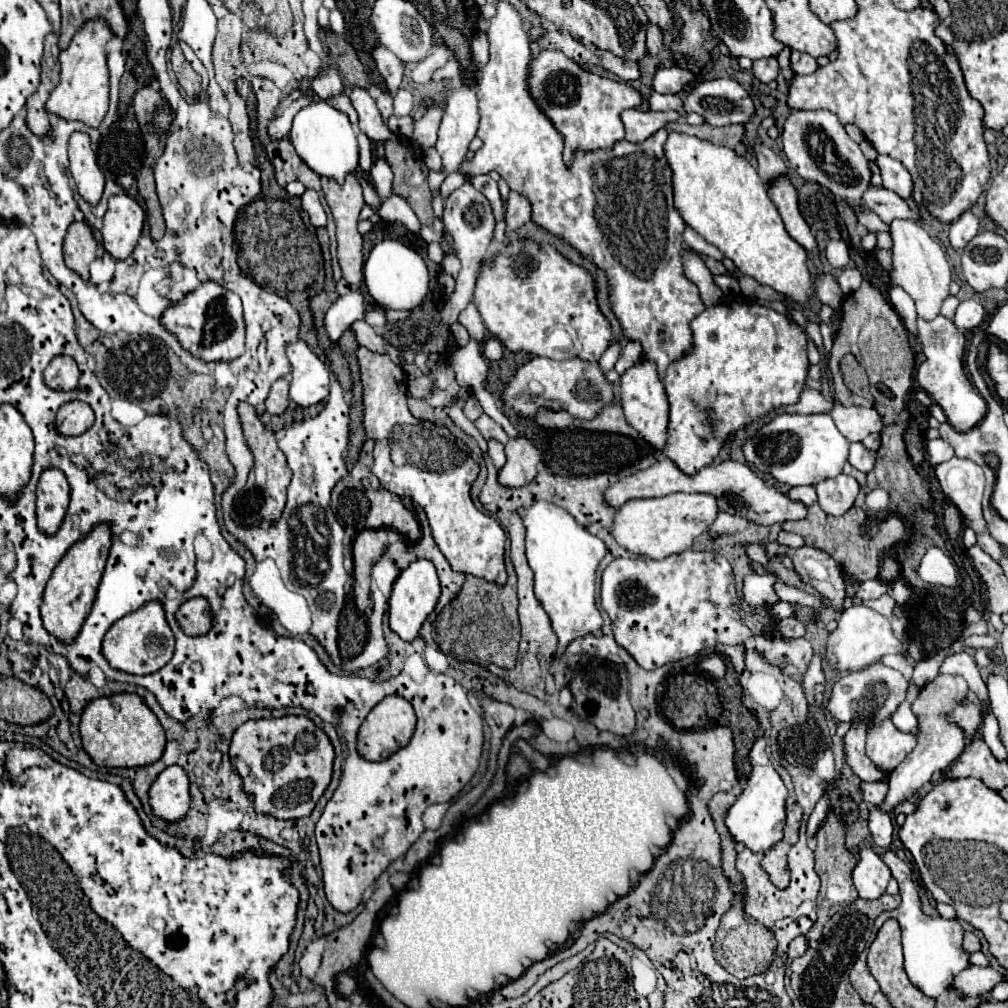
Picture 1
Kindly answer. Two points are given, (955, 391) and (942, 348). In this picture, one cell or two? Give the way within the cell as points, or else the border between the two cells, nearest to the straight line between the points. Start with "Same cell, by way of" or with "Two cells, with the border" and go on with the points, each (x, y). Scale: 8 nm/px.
Same cell, by way of (950, 370)

